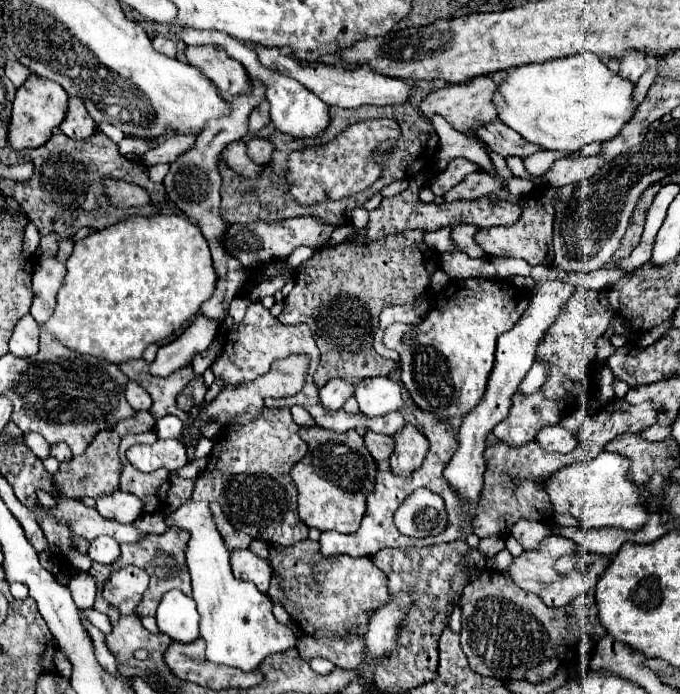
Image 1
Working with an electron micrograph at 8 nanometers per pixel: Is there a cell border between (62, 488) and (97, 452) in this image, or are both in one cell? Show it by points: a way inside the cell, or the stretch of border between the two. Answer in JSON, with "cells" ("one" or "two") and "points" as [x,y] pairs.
{"cells":"one","points":[[79,472]]}

